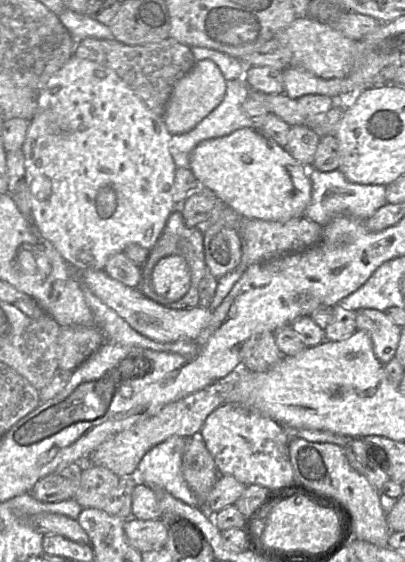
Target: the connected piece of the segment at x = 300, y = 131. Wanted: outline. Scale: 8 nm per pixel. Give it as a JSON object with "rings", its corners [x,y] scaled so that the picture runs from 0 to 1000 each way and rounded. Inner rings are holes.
{"rings":[[[719,224],[711,253],[699,263],[748,295],[770,294],[790,244],[753,224]]]}

